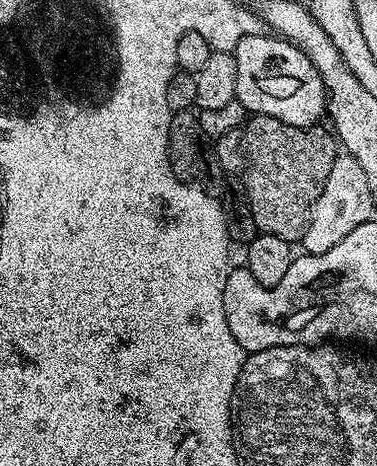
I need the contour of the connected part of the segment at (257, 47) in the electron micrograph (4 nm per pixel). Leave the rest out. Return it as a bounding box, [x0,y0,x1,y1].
[232,32,327,126]

